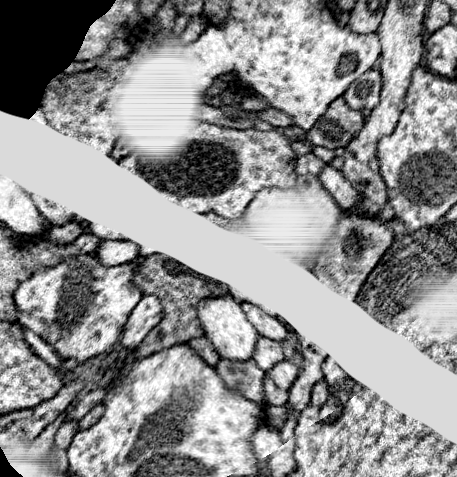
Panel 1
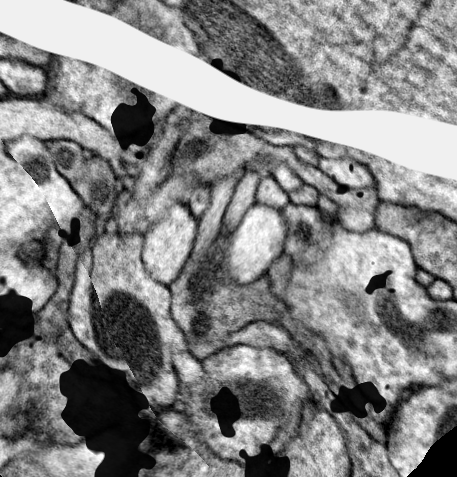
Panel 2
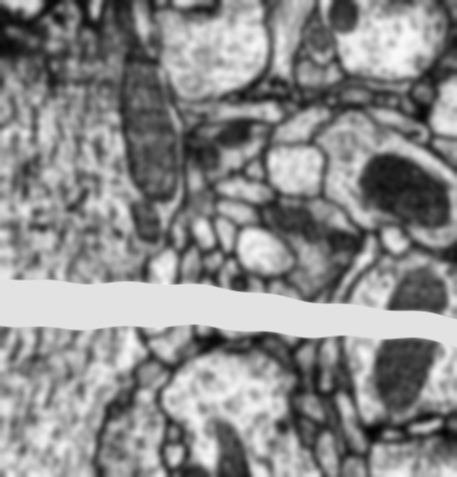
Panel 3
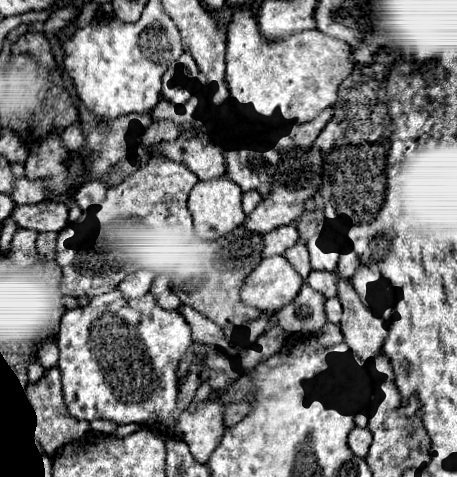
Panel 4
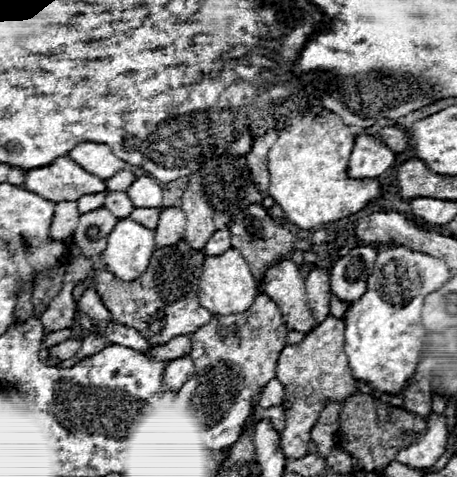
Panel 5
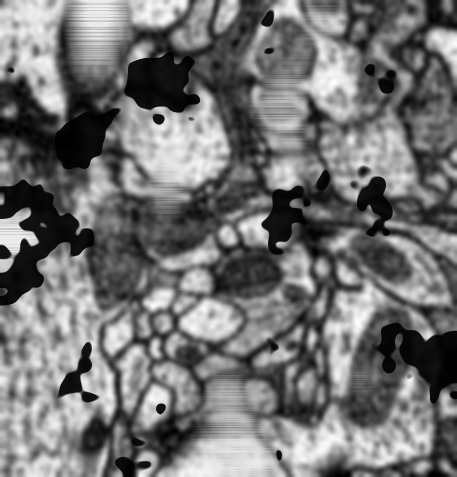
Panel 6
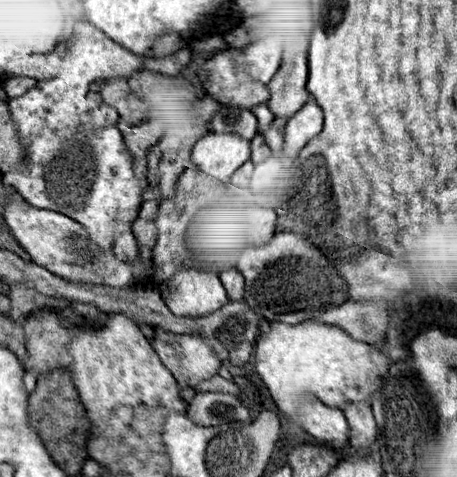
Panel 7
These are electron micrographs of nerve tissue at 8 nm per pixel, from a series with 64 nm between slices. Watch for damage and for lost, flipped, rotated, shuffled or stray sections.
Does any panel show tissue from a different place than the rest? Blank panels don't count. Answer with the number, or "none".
none

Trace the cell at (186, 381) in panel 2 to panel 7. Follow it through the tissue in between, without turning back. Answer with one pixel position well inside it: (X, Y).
(126, 250)

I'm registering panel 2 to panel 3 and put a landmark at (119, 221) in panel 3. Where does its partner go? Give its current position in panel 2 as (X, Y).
(353, 85)

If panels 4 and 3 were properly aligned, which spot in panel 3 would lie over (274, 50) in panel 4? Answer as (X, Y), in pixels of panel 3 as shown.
(208, 29)

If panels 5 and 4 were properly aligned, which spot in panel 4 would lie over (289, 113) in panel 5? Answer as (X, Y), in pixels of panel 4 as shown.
(362, 89)

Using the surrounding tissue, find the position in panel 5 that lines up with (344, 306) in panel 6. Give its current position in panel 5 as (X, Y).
(150, 368)

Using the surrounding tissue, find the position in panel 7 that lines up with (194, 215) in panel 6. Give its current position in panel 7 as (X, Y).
(272, 303)

